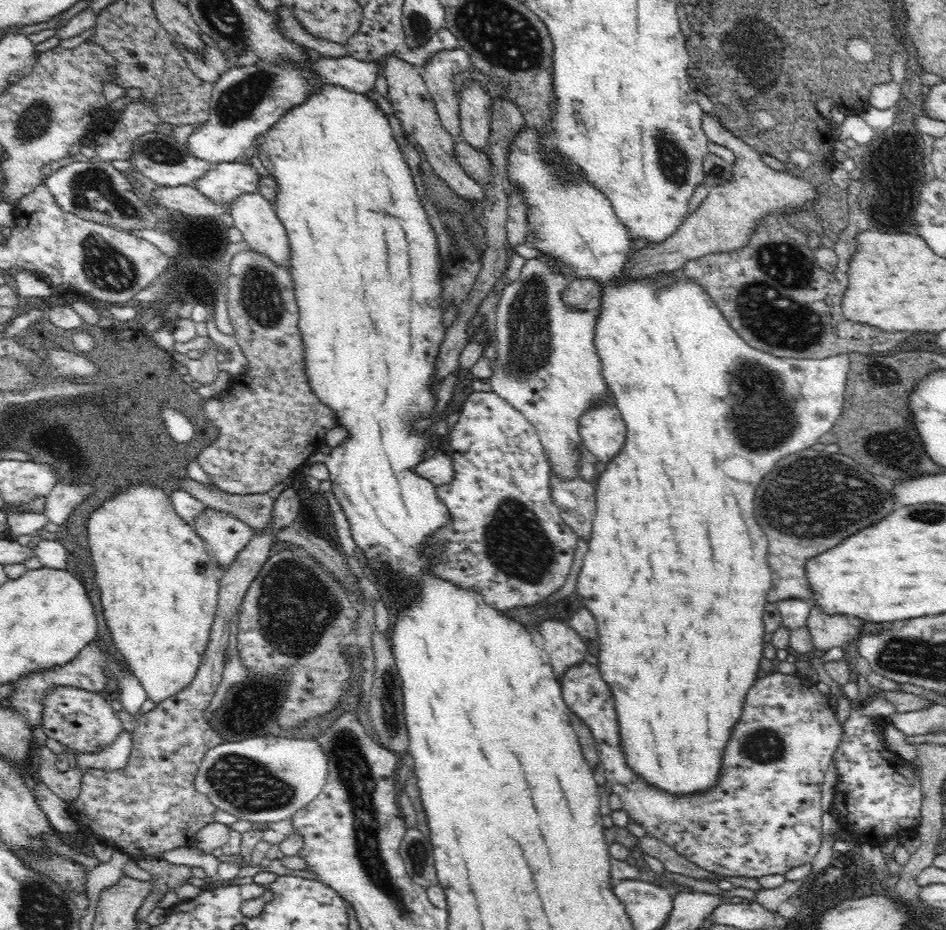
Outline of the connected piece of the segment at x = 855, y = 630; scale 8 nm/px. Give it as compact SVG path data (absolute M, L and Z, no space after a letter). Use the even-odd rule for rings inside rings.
M813 603L806 624L813 645L823 651L827 651L832 646L840 646L844 649L869 630L867 624L858 617L850 617L842 613L830 615Z

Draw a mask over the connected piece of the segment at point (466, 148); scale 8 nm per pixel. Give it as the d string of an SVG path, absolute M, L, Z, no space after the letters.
M460 138L454 141L454 156L464 172L482 186L487 186L491 178L491 163L488 157Z

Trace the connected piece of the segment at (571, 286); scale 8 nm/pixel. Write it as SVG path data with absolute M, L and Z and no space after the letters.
M570 279L564 301L572 309L590 309L594 315L600 306L602 285L596 279Z

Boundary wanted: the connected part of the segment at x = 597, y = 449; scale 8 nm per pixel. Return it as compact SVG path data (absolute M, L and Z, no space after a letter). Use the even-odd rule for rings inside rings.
M616 406L590 409L578 418L581 443L597 461L609 461L624 448L625 424Z

